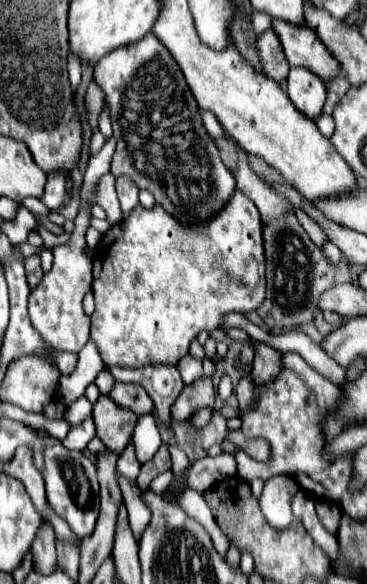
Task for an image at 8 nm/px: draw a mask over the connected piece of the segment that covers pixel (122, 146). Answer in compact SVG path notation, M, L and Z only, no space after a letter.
M148 33L142 41L102 57L94 67L94 81L104 91L116 139L110 173L126 175L138 189L150 191L182 225L204 225L220 213L236 191L234 175L224 167L202 123L200 107L168 49Z

